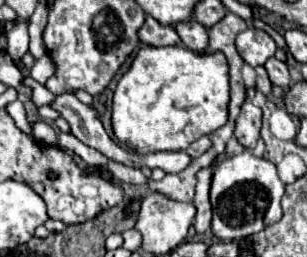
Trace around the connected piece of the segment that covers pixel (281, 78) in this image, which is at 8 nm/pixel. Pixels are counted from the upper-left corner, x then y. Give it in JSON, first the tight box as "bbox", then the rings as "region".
{"bbox":[265,58,291,90],"region":[[[269,58],[269,60],[265,62],[265,68],[267,68],[267,72],[269,72],[269,80],[271,80],[275,86],[281,86],[283,90],[289,88],[291,76],[289,76],[289,68],[287,68],[285,62],[281,62],[281,60],[277,60],[277,58]]]}

